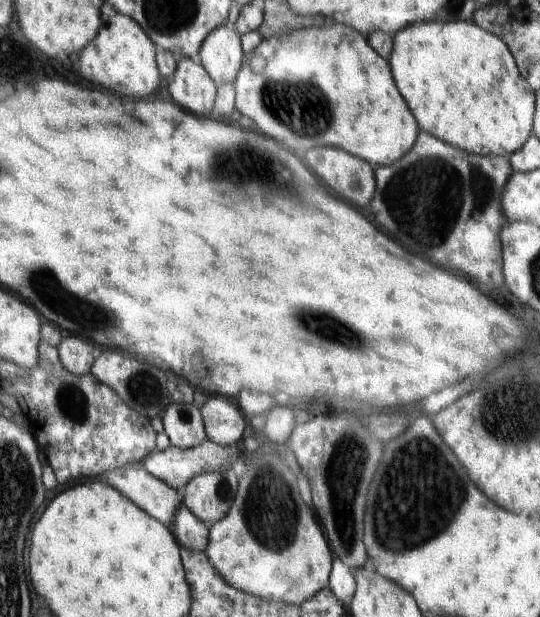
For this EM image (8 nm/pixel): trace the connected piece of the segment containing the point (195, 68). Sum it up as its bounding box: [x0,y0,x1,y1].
[168,57,216,116]

